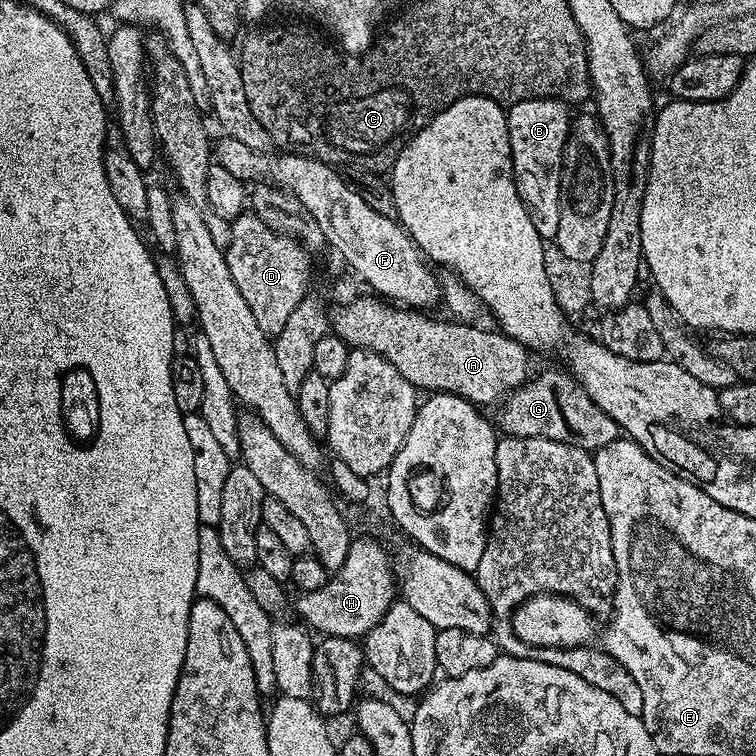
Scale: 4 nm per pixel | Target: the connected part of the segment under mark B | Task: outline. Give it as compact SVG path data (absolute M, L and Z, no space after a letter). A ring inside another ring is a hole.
M523 100L511 105L506 112L512 177L516 183L518 198L522 198L526 214L530 214L530 222L534 222L534 230L538 230L545 242L555 241L558 234L558 218L562 218L562 158L573 121L568 112L569 105L563 100Z

